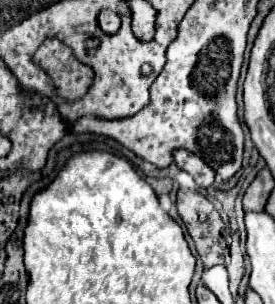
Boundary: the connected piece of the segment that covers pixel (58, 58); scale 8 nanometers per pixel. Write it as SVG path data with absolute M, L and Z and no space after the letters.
M47 38L35 52L33 62L51 76L57 96L65 102L79 100L91 86L91 68L81 64L57 38Z

